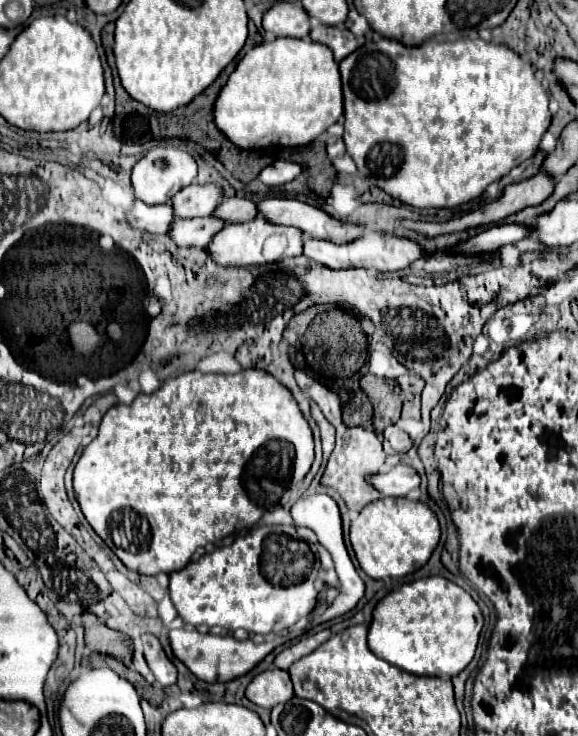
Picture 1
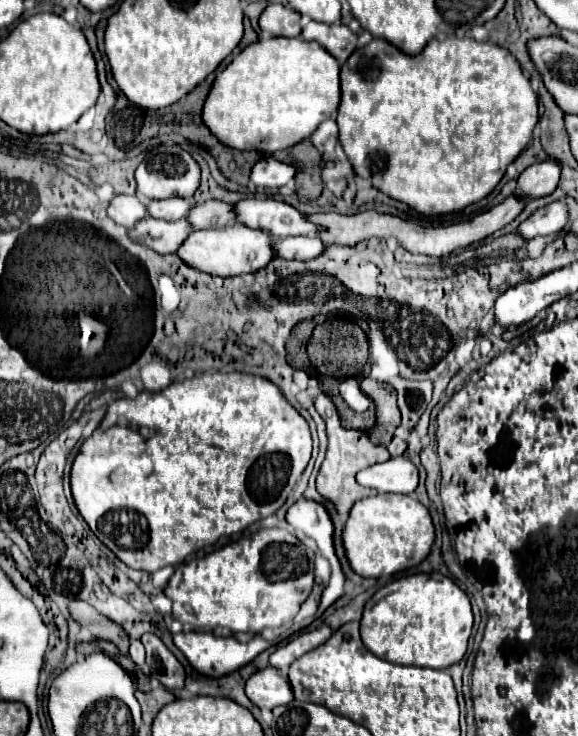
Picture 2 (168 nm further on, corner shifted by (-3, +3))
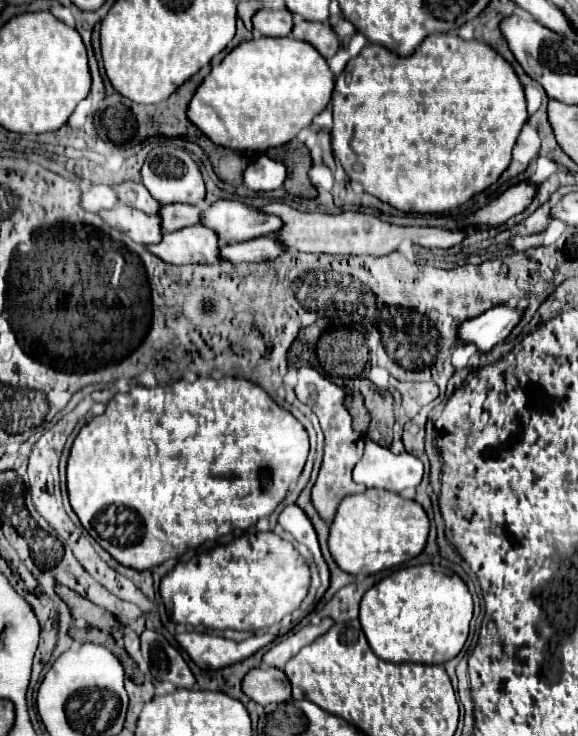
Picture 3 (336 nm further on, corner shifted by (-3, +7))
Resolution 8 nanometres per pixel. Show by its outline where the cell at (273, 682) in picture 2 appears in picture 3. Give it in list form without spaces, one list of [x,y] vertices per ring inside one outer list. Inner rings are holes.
[[[256,667],[250,669],[242,681],[242,691],[260,705],[282,703],[292,697],[290,683],[280,669]]]

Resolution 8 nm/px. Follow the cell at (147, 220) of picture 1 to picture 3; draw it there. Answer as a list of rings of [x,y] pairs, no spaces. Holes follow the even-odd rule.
[[[92,185],[84,195],[82,195],[82,207],[88,211],[102,211],[102,209],[112,209],[118,205],[118,195],[114,193],[112,187],[108,185]]]

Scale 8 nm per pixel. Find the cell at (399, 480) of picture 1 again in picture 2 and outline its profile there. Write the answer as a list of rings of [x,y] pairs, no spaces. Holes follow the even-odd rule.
[[[392,457],[358,471],[356,481],[362,487],[374,487],[382,493],[410,495],[418,487],[418,467],[404,457]]]

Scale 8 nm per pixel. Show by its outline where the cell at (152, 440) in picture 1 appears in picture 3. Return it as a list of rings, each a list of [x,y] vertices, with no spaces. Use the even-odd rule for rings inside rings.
[[[198,377],[194,383],[190,381],[176,381],[172,385],[164,387],[132,387],[128,393],[118,393],[106,407],[106,411],[94,419],[90,419],[78,437],[74,439],[70,459],[68,459],[68,497],[74,513],[78,515],[84,529],[122,565],[132,569],[152,569],[172,557],[178,557],[186,553],[188,549],[202,545],[204,541],[217,540],[222,535],[224,525],[232,529],[248,529],[254,525],[260,517],[270,515],[276,505],[284,499],[288,485],[298,479],[304,469],[308,457],[308,431],[304,425],[286,409],[282,409],[260,385],[246,381],[246,379],[234,379],[234,377],[222,377],[220,381],[210,377]]]

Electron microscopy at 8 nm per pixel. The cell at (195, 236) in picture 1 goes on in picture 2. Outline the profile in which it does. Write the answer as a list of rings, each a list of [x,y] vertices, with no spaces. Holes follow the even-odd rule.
[[[144,217],[136,221],[136,225],[128,231],[132,241],[144,243],[146,247],[154,249],[156,253],[174,253],[178,245],[188,237],[190,223],[186,219],[180,221],[160,221],[152,217]]]

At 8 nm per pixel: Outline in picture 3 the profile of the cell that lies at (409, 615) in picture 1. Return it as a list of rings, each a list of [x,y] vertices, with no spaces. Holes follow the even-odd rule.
[[[432,565],[404,567],[368,589],[360,603],[362,631],[378,657],[392,663],[446,663],[460,653],[468,637],[468,625],[472,619],[472,595],[466,583],[456,575],[444,575]]]

